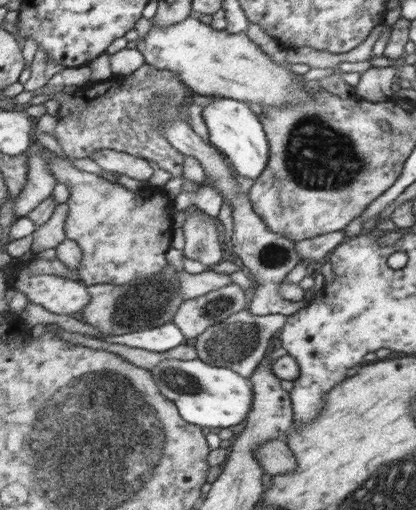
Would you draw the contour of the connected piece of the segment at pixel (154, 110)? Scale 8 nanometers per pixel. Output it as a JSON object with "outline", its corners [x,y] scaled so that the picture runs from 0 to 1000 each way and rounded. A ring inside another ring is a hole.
{"outline":[[[351,124],[315,147],[276,147],[252,161],[214,165],[207,171],[159,176],[154,171],[111,169],[82,180],[87,188],[115,184],[142,202],[130,261],[151,300],[163,310],[221,310],[231,298],[264,292],[370,316],[389,331],[409,337],[413,347],[438,345],[442,302],[409,280],[409,269],[399,267],[399,249],[394,249],[399,235],[438,227],[438,212],[447,212],[452,204],[466,204],[469,176],[447,165],[438,147],[413,137],[380,135]]]}

